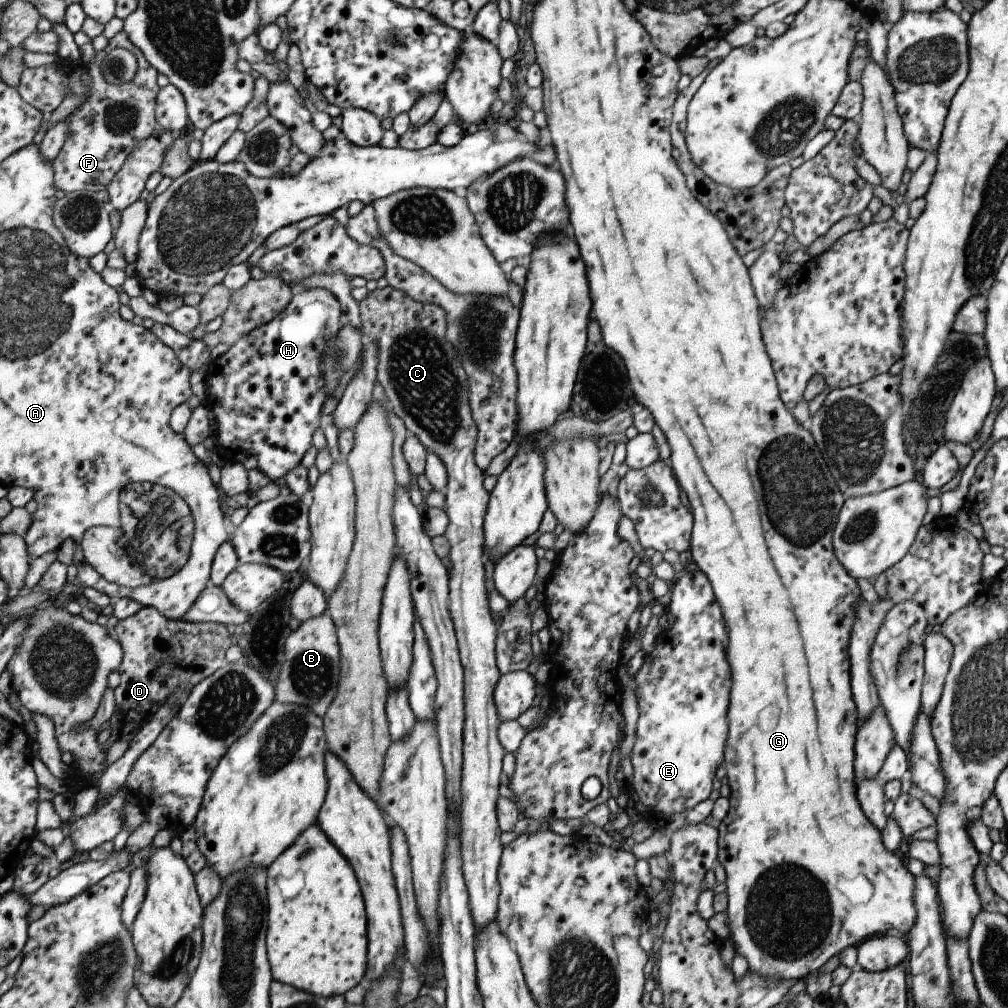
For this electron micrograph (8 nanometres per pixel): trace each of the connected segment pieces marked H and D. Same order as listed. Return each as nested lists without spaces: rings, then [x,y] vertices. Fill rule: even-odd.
[[[315,287],[314,289],[301,289],[298,293],[293,293],[289,304],[277,315],[273,317],[268,323],[262,324],[261,327],[253,329],[248,335],[240,336],[240,339],[231,345],[230,348],[215,360],[205,370],[207,388],[205,391],[205,400],[203,404],[213,413],[213,422],[216,426],[216,452],[218,456],[225,463],[239,463],[242,464],[246,470],[257,469],[271,481],[280,479],[289,470],[295,468],[300,464],[305,451],[311,445],[311,434],[320,426],[319,408],[327,398],[326,392],[323,390],[323,377],[320,369],[320,356],[329,344],[333,335],[339,330],[343,322],[343,314],[339,309],[337,299],[325,290]]]
[[[141,607],[135,614],[118,621],[114,632],[122,650],[117,666],[119,684],[114,688],[119,736],[125,724],[133,724],[133,730],[145,724],[177,686],[190,689],[221,668],[225,663],[223,653],[232,642],[225,625],[211,621],[169,620],[153,607]],[[161,661],[172,662],[172,670],[167,675],[158,672]]]

